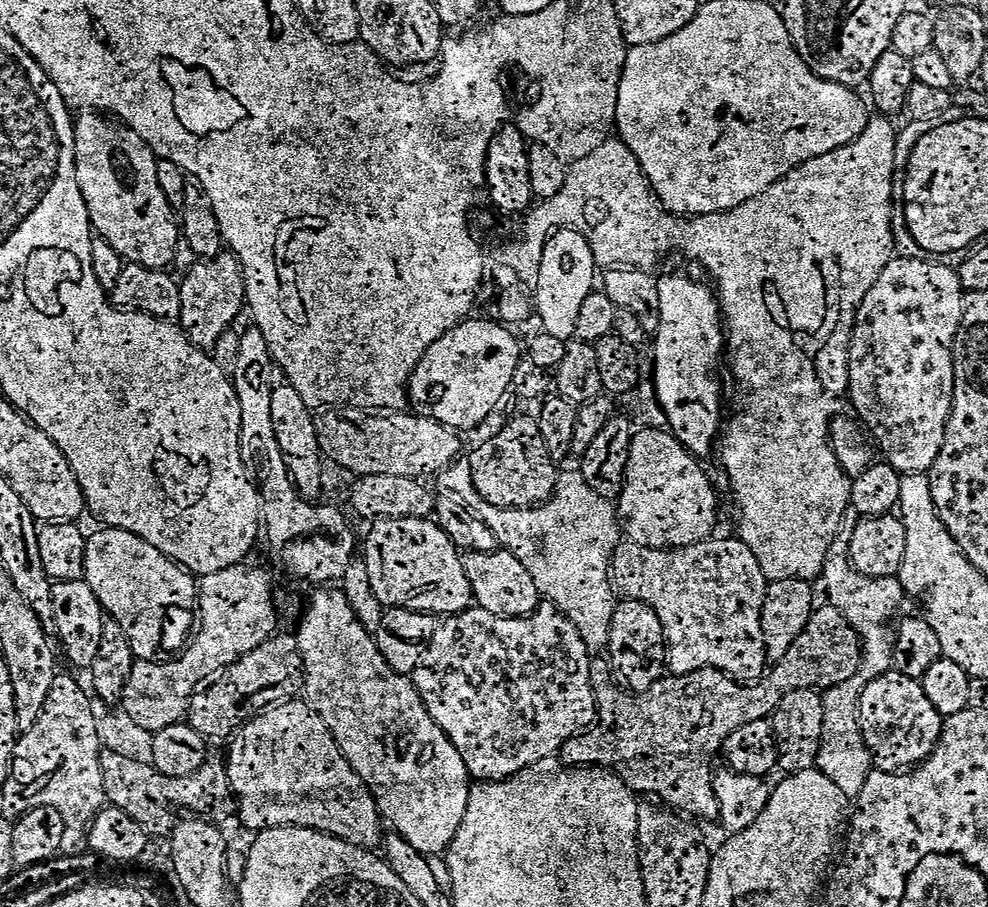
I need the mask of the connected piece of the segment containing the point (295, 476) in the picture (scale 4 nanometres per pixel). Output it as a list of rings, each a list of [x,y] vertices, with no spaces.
[[[274,372],[271,376],[270,418],[274,423],[279,449],[286,458],[287,472],[300,496],[311,501],[318,499],[324,480],[324,456],[323,449],[318,446],[315,417],[308,404],[302,401],[298,390],[280,372]]]

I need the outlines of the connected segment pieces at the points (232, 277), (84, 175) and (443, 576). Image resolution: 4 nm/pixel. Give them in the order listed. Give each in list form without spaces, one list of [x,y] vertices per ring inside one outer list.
[[[231,250],[217,252],[214,258],[193,265],[180,280],[182,310],[178,323],[194,346],[212,350],[218,338],[222,338],[222,334],[235,325],[232,323],[239,318],[240,311],[245,311],[244,269],[240,266],[240,259]]]
[[[84,110],[75,117],[76,130],[76,177],[82,190],[82,198],[88,207],[95,235],[100,236],[121,256],[121,261],[158,268],[169,267],[168,263],[176,256],[176,247],[182,244],[182,233],[174,204],[168,201],[164,188],[160,185],[158,157],[135,130],[119,119],[108,114]]]
[[[418,516],[386,518],[371,521],[369,528],[372,529],[368,537],[362,540],[362,561],[373,593],[383,605],[417,610],[426,606],[427,611],[437,618],[457,616],[473,607],[472,586],[466,576],[461,549],[435,519]]]

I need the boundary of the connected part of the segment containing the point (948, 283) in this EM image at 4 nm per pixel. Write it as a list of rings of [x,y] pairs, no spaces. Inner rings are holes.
[[[904,256],[901,260],[900,257],[893,258],[886,270],[878,274],[878,282],[870,286],[856,311],[852,345],[848,348],[847,399],[852,400],[859,423],[867,429],[875,443],[876,440],[880,443],[883,459],[901,474],[931,472],[942,450],[954,398],[952,347],[966,303],[966,291],[960,284],[960,274],[955,267],[932,258],[920,259],[924,260],[915,260],[912,256]]]

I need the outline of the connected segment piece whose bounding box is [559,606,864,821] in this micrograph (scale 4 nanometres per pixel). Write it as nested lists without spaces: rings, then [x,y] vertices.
[[[817,607],[813,611],[806,630],[802,630],[802,634],[794,638],[794,646],[786,650],[783,658],[773,667],[776,669],[773,672],[771,669],[755,686],[749,686],[718,668],[695,668],[684,676],[668,674],[659,680],[653,680],[644,691],[635,694],[623,687],[620,689],[612,684],[597,683],[595,689],[598,722],[587,732],[582,732],[565,742],[559,755],[569,766],[607,768],[622,777],[633,792],[645,792],[648,795],[645,797],[655,798],[681,814],[699,818],[701,821],[715,821],[720,811],[718,798],[714,794],[712,759],[721,755],[726,738],[730,738],[734,730],[750,722],[766,720],[779,713],[780,704],[786,694],[794,690],[827,690],[842,682],[850,682],[850,678],[858,674],[860,660],[864,657],[860,635],[853,630],[851,622],[837,608],[823,607]]]

